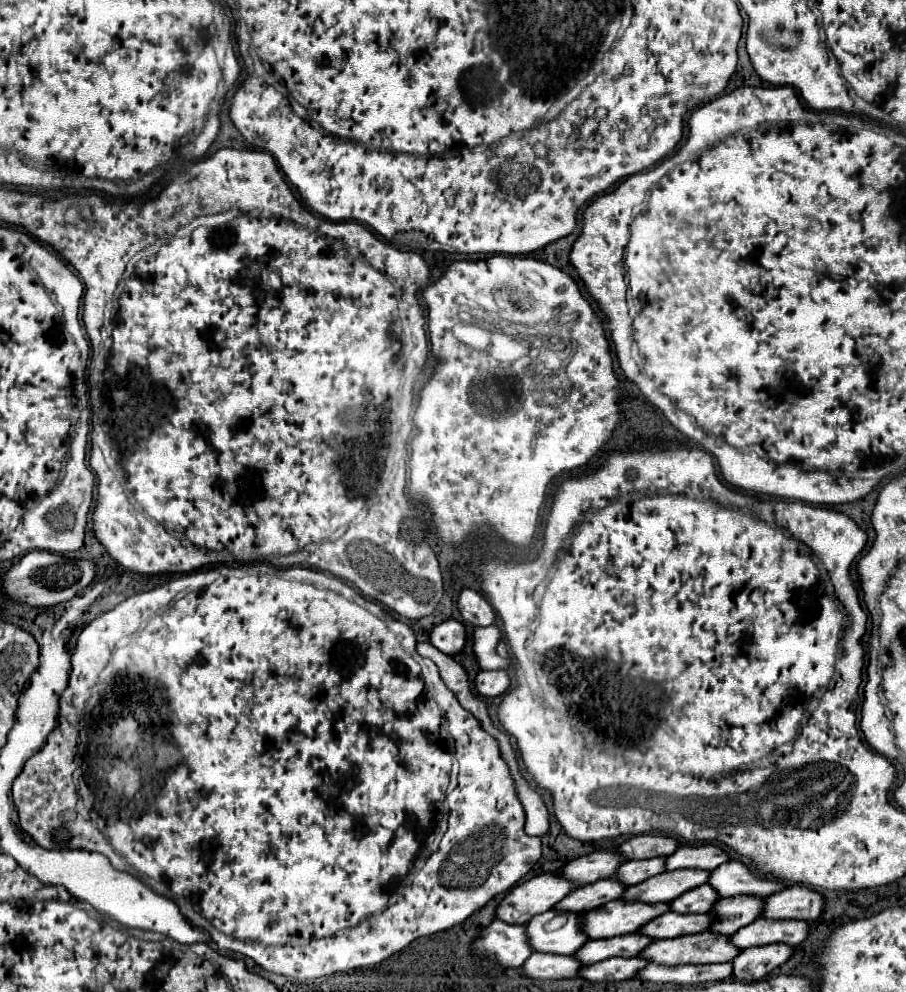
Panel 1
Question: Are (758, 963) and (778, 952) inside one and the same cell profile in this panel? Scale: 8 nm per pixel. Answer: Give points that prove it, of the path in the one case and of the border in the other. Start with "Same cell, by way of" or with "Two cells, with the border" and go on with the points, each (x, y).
Same cell, by way of (765, 954)

